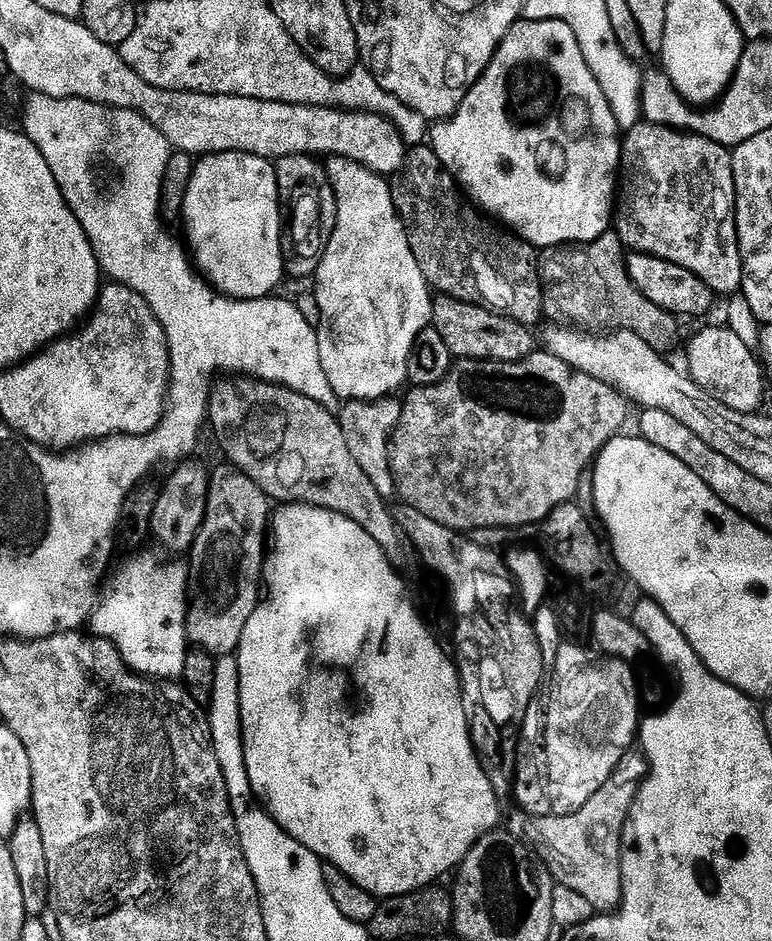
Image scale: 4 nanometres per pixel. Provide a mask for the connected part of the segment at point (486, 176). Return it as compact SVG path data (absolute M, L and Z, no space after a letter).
M526 19L517 22L498 46L494 58L488 63L488 69L480 75L480 81L473 88L468 89L462 106L451 120L437 123L431 129L430 147L436 152L436 157L442 162L444 169L470 197L473 205L479 206L489 217L495 218L505 229L511 230L519 239L525 240L527 244L537 250L543 250L543 248L556 250L561 246L593 244L613 227L614 201L618 196L622 129L618 126L618 122L610 110L610 102L606 102L606 94L602 94L602 86L598 82L598 78L594 78L594 74L590 74L590 70L586 66L586 58L582 58L582 50L578 46L578 38L574 38L574 30L570 30L570 26L566 26L566 22Z

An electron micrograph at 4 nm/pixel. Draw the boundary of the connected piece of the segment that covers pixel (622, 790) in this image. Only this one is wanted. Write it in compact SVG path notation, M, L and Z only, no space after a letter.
M624 770L617 771L612 779L578 810L569 816L550 815L547 819L529 819L528 834L544 851L552 867L550 876L557 885L582 894L586 902L600 914L608 914L619 908L622 898L622 866L620 851L624 830L632 815L631 795L628 792L628 776Z

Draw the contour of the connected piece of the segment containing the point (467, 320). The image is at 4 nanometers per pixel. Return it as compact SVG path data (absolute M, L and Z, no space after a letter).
M453 300L433 303L432 324L434 330L442 334L442 342L450 346L453 357L459 359L461 356L464 360L488 359L496 364L519 365L537 351L536 340L529 329L483 306L461 304Z

